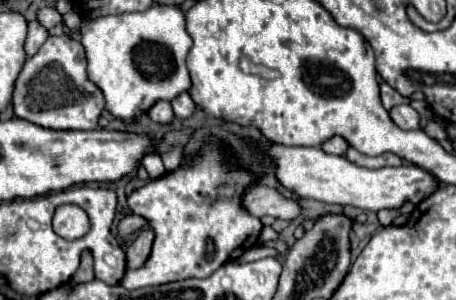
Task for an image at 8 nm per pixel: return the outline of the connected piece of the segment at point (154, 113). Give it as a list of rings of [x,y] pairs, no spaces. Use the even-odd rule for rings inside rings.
[[[157,101],[149,111],[147,115],[157,121],[157,123],[171,123],[173,119],[173,111],[171,111],[171,103],[169,101]]]

